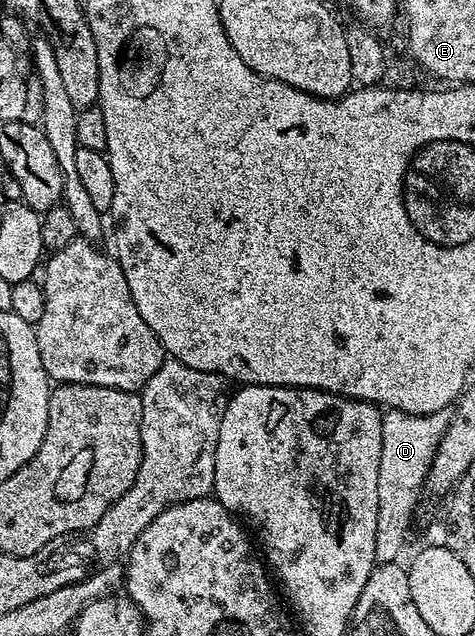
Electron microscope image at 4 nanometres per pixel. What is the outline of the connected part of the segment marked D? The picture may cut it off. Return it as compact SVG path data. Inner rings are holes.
M386 409L381 428L381 465L377 476L377 531L374 556L378 565L396 563L403 550L419 494L426 485L428 470L448 429L450 413L443 409L429 415L410 415Z

